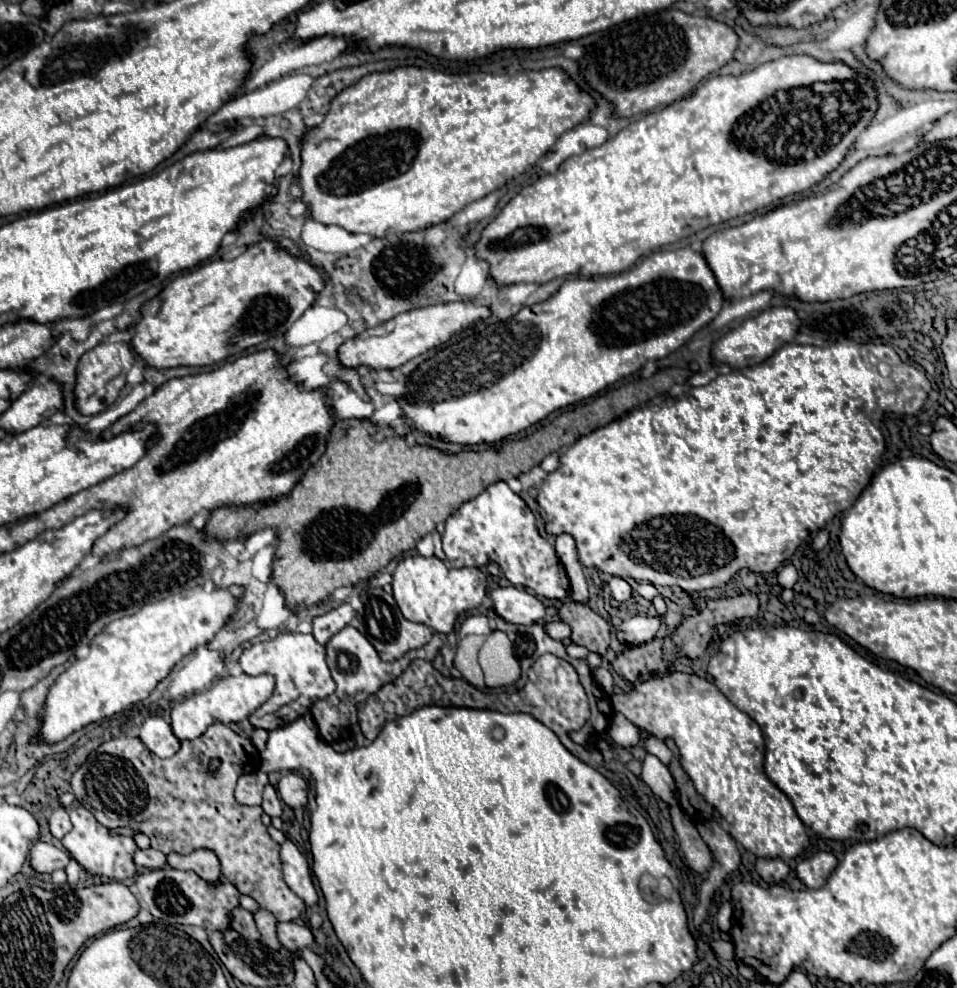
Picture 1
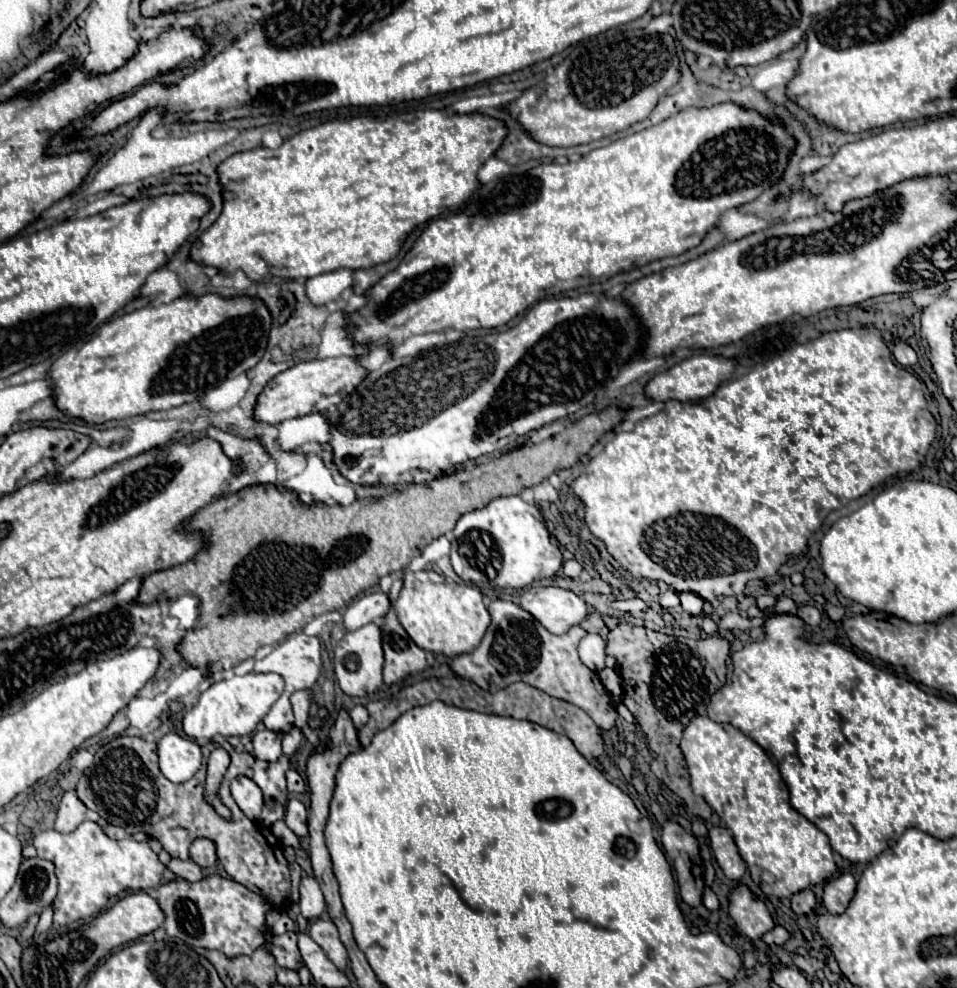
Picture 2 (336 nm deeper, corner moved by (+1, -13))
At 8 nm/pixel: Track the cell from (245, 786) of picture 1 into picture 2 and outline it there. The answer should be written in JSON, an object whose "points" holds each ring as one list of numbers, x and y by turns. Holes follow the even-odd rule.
{"points":[[238,775,232,781,230,789,232,789,232,797,238,803,238,807,242,809,242,813,246,817,252,817,252,821,258,819,260,811,262,811,262,793,260,793,260,787,252,779,248,779,246,775]]}

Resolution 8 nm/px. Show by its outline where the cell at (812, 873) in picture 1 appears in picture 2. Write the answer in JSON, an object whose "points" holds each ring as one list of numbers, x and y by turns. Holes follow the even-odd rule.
{"points":[[842,873,840,877,826,883,824,897,822,897,824,907,832,915,842,915,846,911,848,903,852,901,854,893,856,893,856,879,850,873]]}

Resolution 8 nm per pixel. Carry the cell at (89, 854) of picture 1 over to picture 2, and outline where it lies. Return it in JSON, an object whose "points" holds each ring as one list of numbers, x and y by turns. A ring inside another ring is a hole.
{"points":[[84,821,72,833,58,833,54,829,44,831,36,835,32,843,40,859,48,859,54,863,54,873,58,877,58,895,52,903,52,929,70,925,80,919,86,921,96,917,110,897,124,891,136,893,158,887,166,869,166,865,160,863,158,855,150,849,146,841,138,843,132,837,126,837,122,841,110,839,94,821]]}

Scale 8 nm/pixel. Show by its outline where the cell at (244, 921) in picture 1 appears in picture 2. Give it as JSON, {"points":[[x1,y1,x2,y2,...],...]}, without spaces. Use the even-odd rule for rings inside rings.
{"points":[[284,933,284,935,274,935,270,941,270,951,276,957,276,963,284,969,298,971,302,967,302,957,298,951,298,939,296,933]]}

